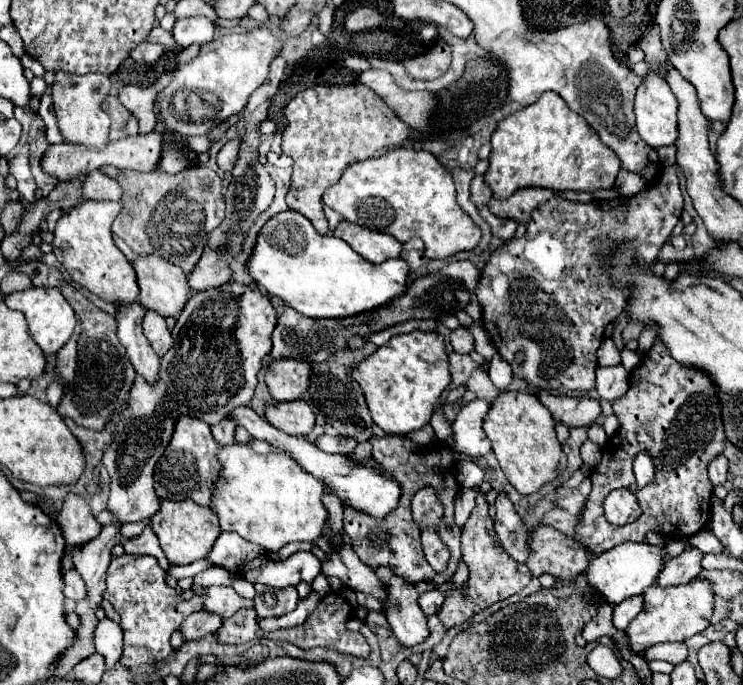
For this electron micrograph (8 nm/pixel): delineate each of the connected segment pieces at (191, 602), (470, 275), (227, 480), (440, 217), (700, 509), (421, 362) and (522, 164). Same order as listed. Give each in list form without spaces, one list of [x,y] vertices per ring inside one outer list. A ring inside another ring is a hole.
[[[114,556],[108,568],[106,590],[102,598],[108,600],[122,618],[120,626],[124,630],[124,650],[120,656],[120,664],[136,668],[142,664],[156,664],[166,660],[174,650],[170,644],[170,634],[190,614],[202,609],[206,595],[195,595],[184,600],[174,588],[166,584],[166,574],[154,556]]]
[[[454,260],[442,270],[434,274],[420,276],[410,282],[410,286],[392,302],[382,304],[382,308],[374,308],[370,312],[360,312],[358,316],[348,316],[348,318],[338,318],[338,320],[314,320],[298,314],[296,310],[288,308],[278,316],[278,324],[272,334],[272,350],[274,356],[268,356],[264,366],[270,366],[270,362],[278,358],[296,358],[296,360],[308,360],[310,364],[314,362],[326,362],[328,356],[334,356],[334,352],[346,348],[348,340],[354,336],[362,336],[368,340],[372,334],[386,330],[394,324],[402,324],[406,320],[428,320],[428,318],[444,318],[456,312],[464,310],[476,320],[476,288],[482,278],[482,272],[476,264],[470,260]]]
[[[230,444],[218,448],[218,462],[222,468],[210,508],[216,512],[224,532],[236,532],[264,550],[280,550],[290,542],[314,542],[320,538],[328,518],[320,502],[324,484],[310,476],[294,458],[286,454],[258,454],[248,444]]]
[[[396,148],[380,158],[352,162],[342,172],[340,180],[324,192],[322,202],[338,212],[344,220],[374,232],[390,234],[400,242],[408,242],[414,236],[422,238],[428,258],[448,258],[460,250],[472,250],[480,240],[480,228],[456,202],[456,190],[450,172],[436,160],[434,154],[422,148]]]
[[[660,340],[642,356],[638,368],[630,372],[630,390],[612,402],[620,430],[608,438],[602,460],[592,470],[592,494],[576,526],[576,540],[586,544],[594,554],[602,554],[622,542],[642,542],[649,531],[668,536],[692,536],[702,530],[710,518],[708,502],[712,484],[708,480],[708,462],[722,454],[726,432],[722,424],[722,404],[716,384],[706,372],[678,364]],[[638,450],[648,450],[656,462],[656,478],[652,484],[638,488],[632,460]],[[614,488],[626,488],[638,498],[642,516],[626,526],[608,524],[602,518],[602,502]],[[684,508],[684,512],[680,510]]]
[[[410,332],[394,336],[368,360],[352,370],[352,378],[362,386],[372,420],[386,434],[408,434],[430,422],[434,406],[450,386],[450,362],[444,340],[436,332]]]
[[[544,92],[538,102],[498,122],[498,128],[492,134],[488,162],[490,166],[484,174],[484,182],[498,200],[510,198],[518,188],[528,186],[562,192],[598,192],[612,188],[620,170],[618,156],[600,142],[586,120],[572,112],[556,92]]]

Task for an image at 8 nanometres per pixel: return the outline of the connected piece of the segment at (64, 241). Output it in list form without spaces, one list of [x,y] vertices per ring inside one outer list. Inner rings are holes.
[[[82,200],[78,206],[62,214],[62,218],[54,228],[54,242],[52,242],[54,256],[70,272],[72,280],[112,304],[116,304],[118,300],[134,302],[138,298],[136,272],[128,262],[128,258],[116,248],[112,240],[112,224],[122,212],[122,206],[124,206],[122,200],[116,202]]]

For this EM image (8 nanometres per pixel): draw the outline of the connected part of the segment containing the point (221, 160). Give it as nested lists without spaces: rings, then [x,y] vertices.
[[[234,138],[234,140],[228,140],[228,142],[220,148],[220,152],[218,152],[218,156],[216,156],[216,162],[218,162],[218,166],[220,166],[224,172],[230,172],[230,170],[234,168],[234,164],[236,164],[236,160],[238,160],[238,154],[240,154],[240,146],[242,146],[242,140],[240,140],[240,138]]]

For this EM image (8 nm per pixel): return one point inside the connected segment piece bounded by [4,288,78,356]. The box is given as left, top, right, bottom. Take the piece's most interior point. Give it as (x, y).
(51, 321)

